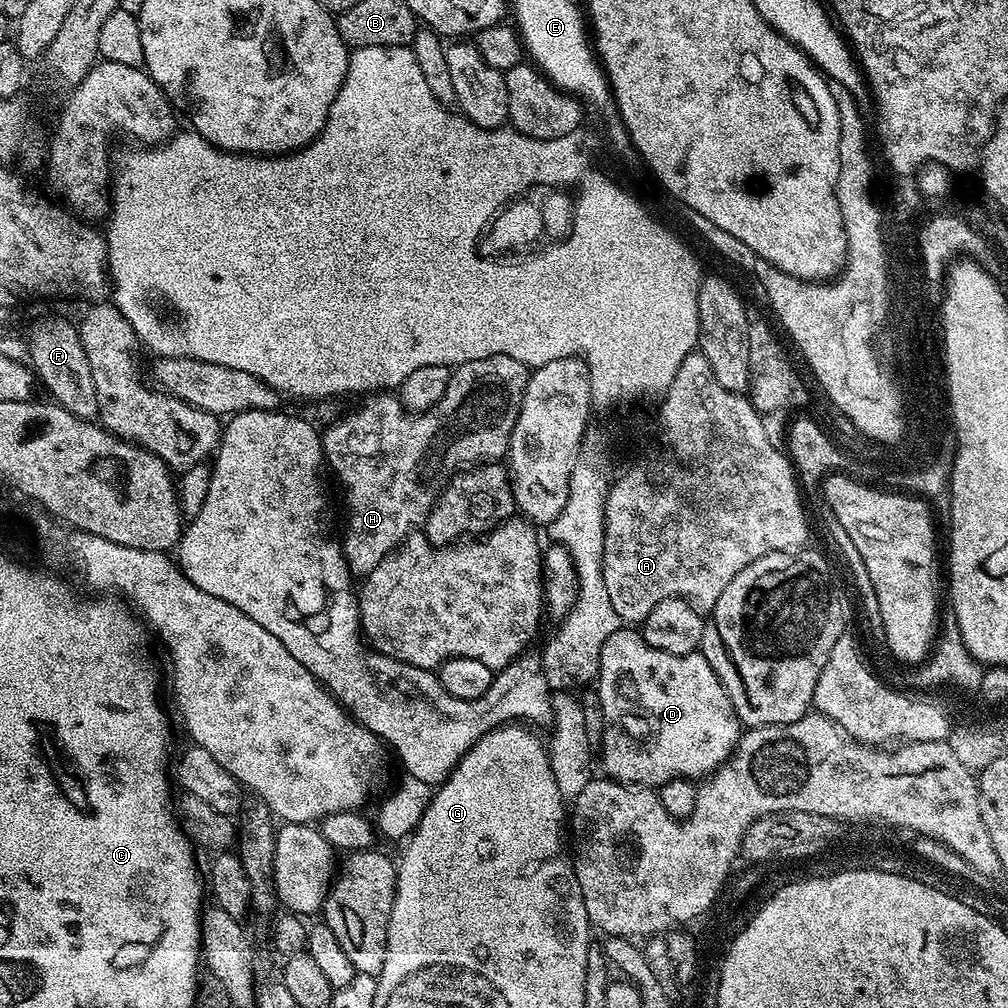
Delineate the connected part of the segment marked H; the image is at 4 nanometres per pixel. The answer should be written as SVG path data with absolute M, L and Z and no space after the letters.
M494 354L490 358L478 358L474 362L466 362L459 365L452 372L452 377L448 383L448 389L442 399L437 402L434 410L424 410L411 420L409 413L402 407L402 401L396 394L368 394L363 397L364 404L357 406L353 412L348 412L340 421L327 425L328 429L323 429L322 443L324 446L324 458L327 467L332 468L334 475L340 479L340 488L344 491L344 500L348 503L348 533L342 536L342 547L344 549L344 557L348 560L348 568L357 577L363 578L368 575L370 570L374 570L374 566L378 566L378 562L382 562L384 557L390 552L395 552L406 536L413 535L414 530L419 529L428 521L428 512L432 509L434 503L434 491L432 492L432 483L436 480L436 475L440 472L440 467L445 464L448 468L459 469L461 466L472 466L477 462L500 462L507 457L508 440L512 436L514 426L518 422L518 414L522 406L522 400L526 394L528 386L528 377L530 370L522 362L518 362L518 358L506 358L506 354Z

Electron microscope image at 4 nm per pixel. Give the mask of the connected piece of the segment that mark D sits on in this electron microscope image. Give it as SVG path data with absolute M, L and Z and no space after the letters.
M622 626L600 651L600 674L598 677L598 703L604 711L604 735L598 760L604 763L603 775L610 780L627 782L653 790L671 780L707 778L732 757L736 743L740 741L742 727L736 717L736 708L724 689L712 664L697 650L679 656L654 650L632 626Z

